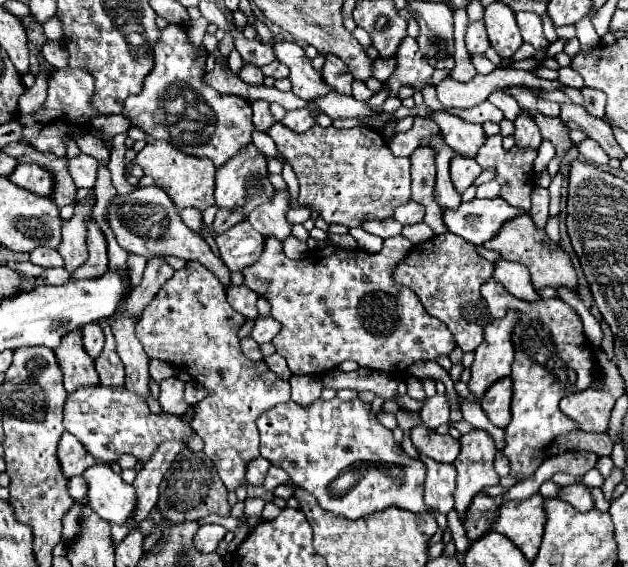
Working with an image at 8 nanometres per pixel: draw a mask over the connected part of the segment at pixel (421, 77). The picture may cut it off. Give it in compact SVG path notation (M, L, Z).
M405 38L403 44L399 46L397 54L395 54L397 62L399 62L399 68L393 72L393 76L387 80L389 84L389 92L391 96L397 96L399 88L403 84L411 84L417 90L423 90L427 80L431 78L433 70L431 66L427 64L427 60L423 58L423 54L419 54L419 48L417 48L417 40L415 38Z

